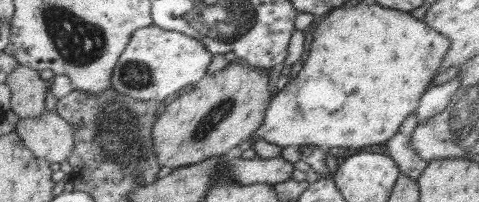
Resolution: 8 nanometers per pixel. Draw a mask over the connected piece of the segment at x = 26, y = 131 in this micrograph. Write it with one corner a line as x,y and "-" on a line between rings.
46,111
39,118
25,118
16,125
16,132
35,157
61,163
69,160
75,152
73,126
55,111

